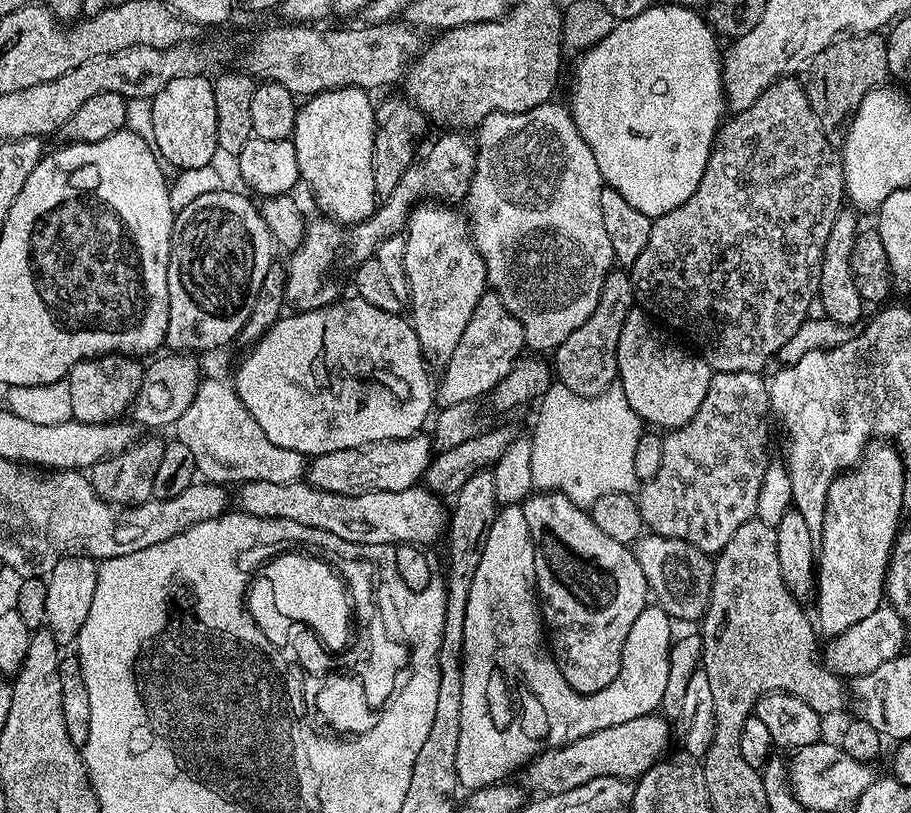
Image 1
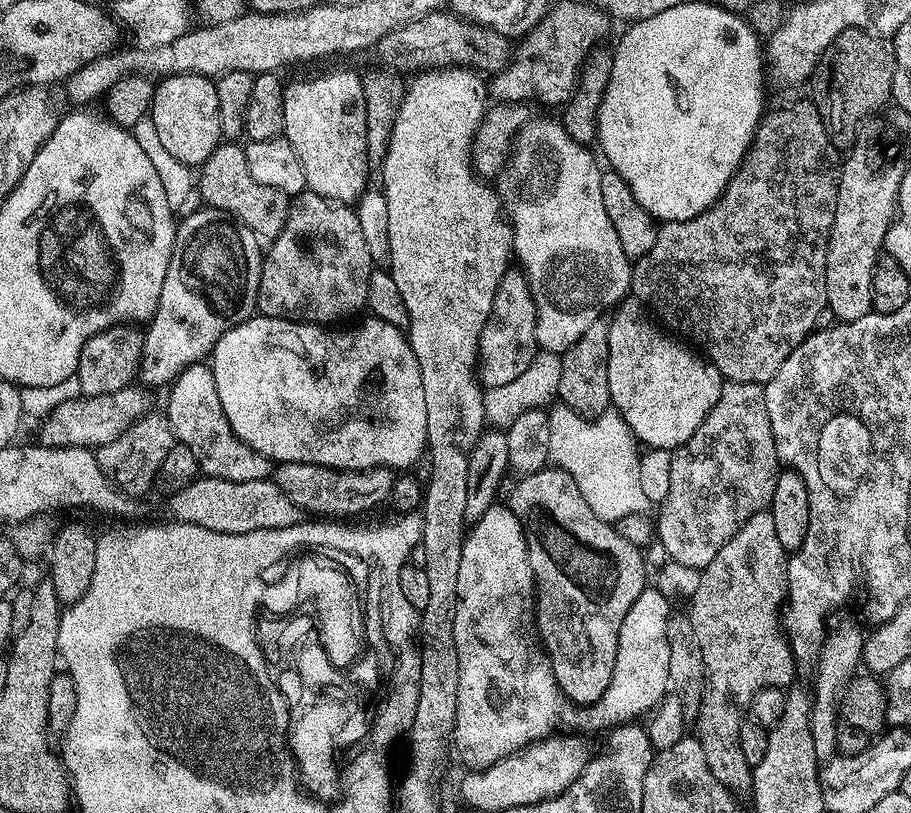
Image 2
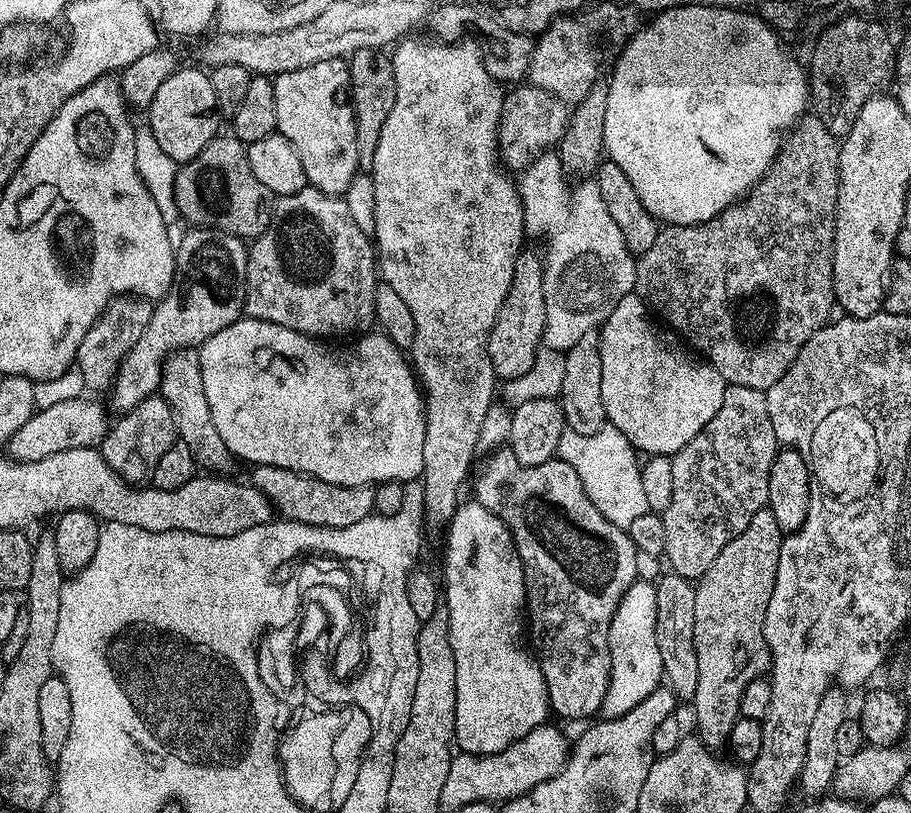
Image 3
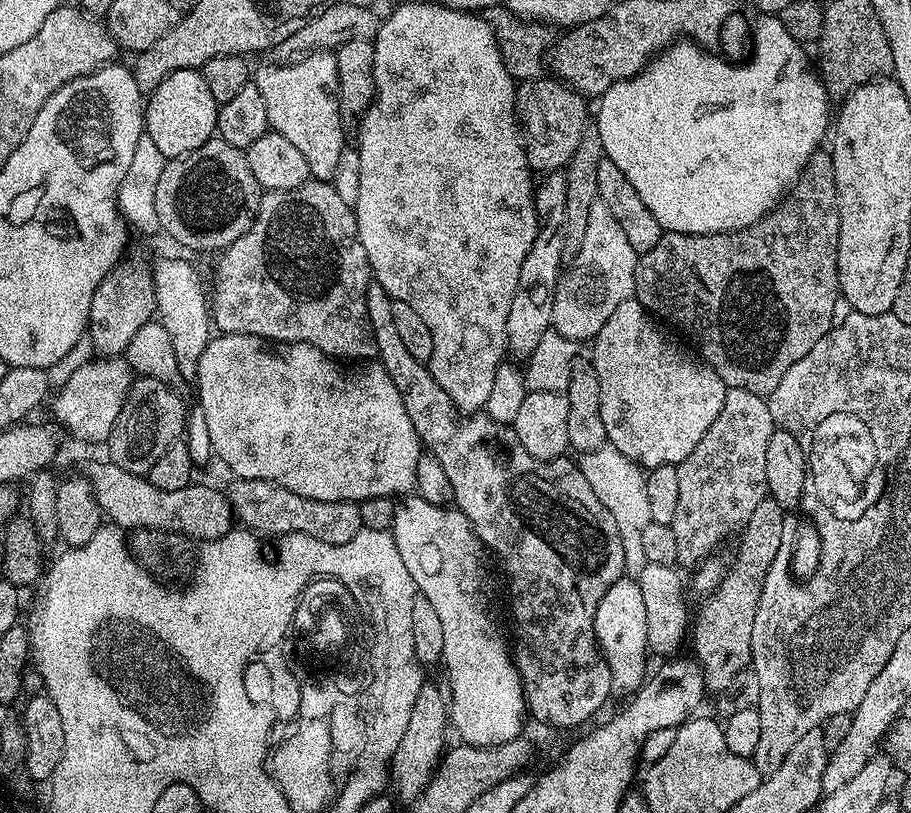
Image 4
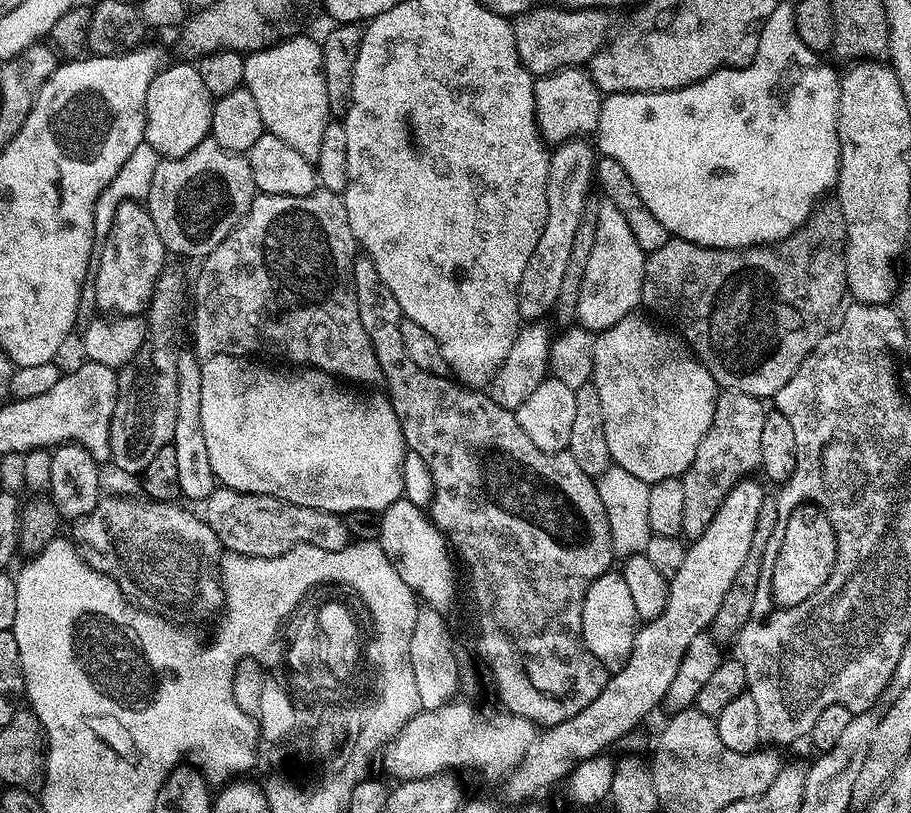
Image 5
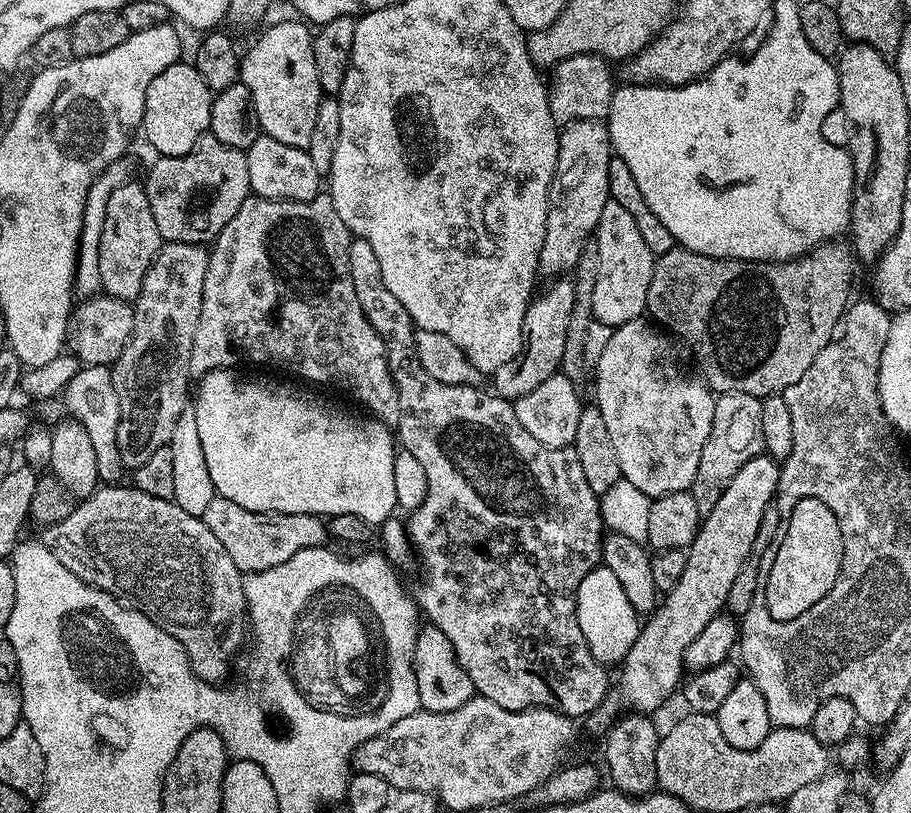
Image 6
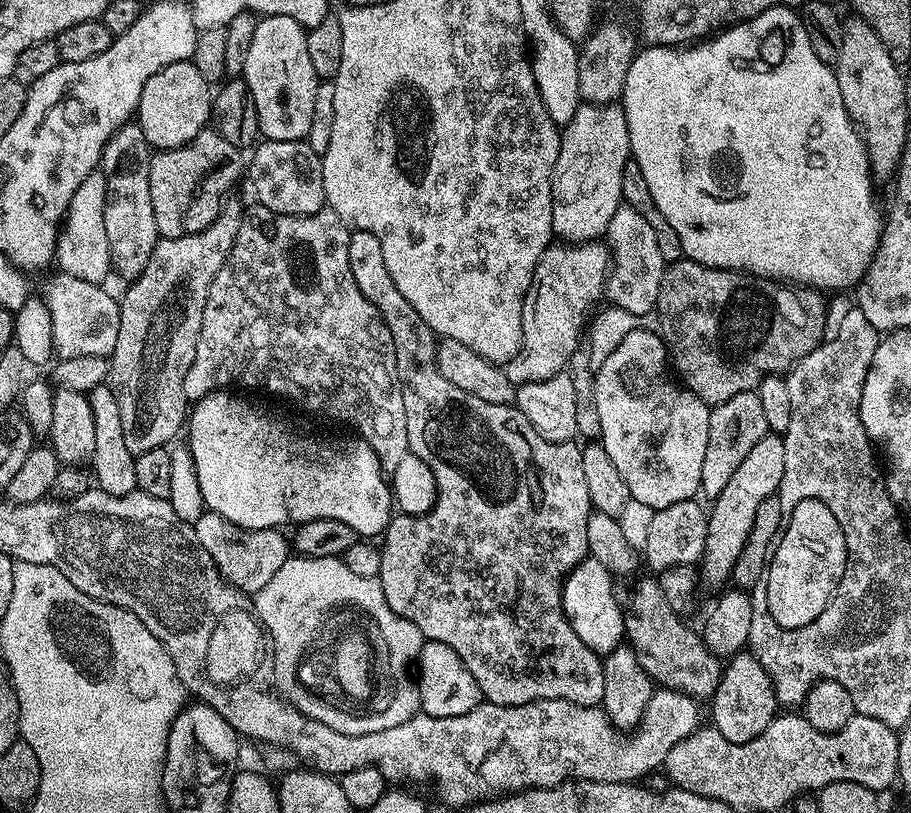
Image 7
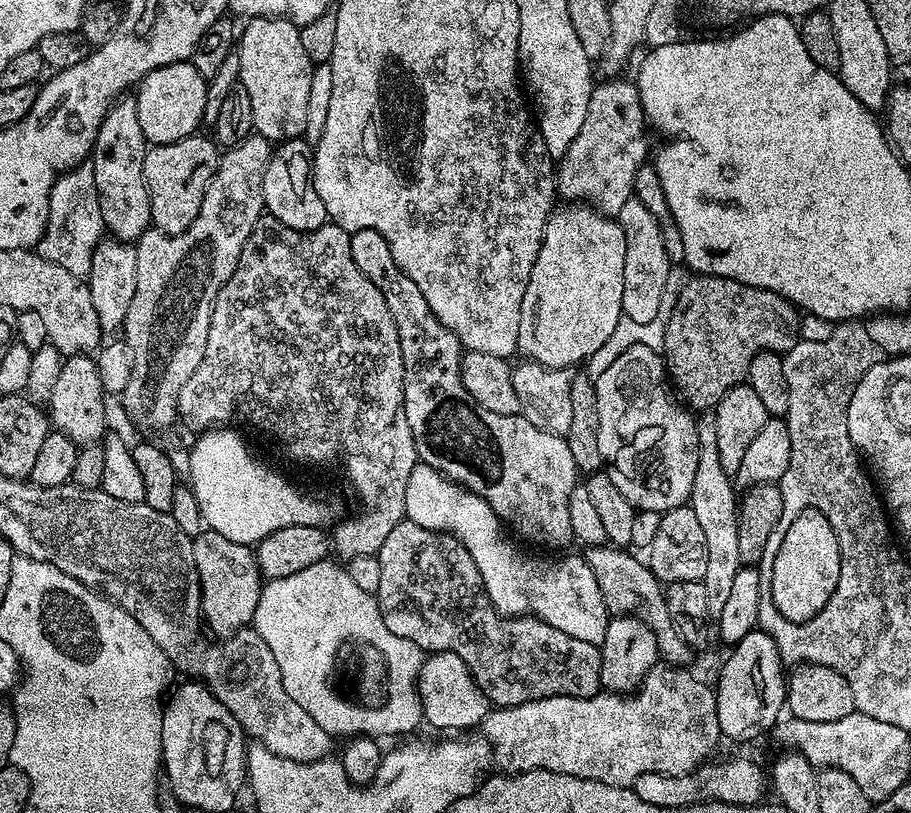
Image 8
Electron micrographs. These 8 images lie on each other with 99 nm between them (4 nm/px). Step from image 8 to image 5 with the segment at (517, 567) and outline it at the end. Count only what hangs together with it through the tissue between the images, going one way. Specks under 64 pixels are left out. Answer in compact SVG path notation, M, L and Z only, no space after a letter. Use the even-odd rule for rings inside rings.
M616 570L602 573L590 590L586 590L584 599L584 644L590 654L594 654L609 673L620 672L630 658L637 627L634 598L630 595L630 586L626 586L626 578Z

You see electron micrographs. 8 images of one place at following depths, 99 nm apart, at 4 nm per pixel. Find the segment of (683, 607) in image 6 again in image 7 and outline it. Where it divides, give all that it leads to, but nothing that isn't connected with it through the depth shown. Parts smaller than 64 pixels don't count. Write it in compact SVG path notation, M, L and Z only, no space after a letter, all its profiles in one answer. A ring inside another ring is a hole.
M769 434L756 443L746 454L745 460L739 464L738 470L731 476L730 482L722 489L710 504L708 512L708 529L704 555L698 565L698 576L710 587L716 588L723 580L727 581L734 570L734 562L738 562L738 554L742 554L742 546L746 546L746 538L750 538L750 526L754 526L754 513L758 506L766 502L766 498L780 492L782 474L786 474L786 446L780 434Z

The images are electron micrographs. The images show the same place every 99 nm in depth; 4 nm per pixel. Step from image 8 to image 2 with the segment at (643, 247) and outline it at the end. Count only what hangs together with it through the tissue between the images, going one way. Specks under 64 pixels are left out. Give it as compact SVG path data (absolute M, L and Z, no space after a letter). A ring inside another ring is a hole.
M532 118L516 133L515 139L511 142L510 159L500 169L499 176L494 180L494 191L500 197L503 215L512 228L512 250L515 263L516 260L520 263L517 264L519 271L523 272L525 279L528 280L528 289L532 291L536 307L536 343L546 352L563 354L567 348L574 346L574 342L578 342L578 338L582 338L582 334L586 334L586 330L590 330L590 326L594 326L594 322L605 315L604 308L611 309L621 303L629 295L632 287L633 261L629 260L622 250L618 242L618 234L615 233L610 217L606 214L606 206L602 202L601 165L596 165L595 158L587 150L588 148L583 143L576 141L567 133L559 119L535 120Z

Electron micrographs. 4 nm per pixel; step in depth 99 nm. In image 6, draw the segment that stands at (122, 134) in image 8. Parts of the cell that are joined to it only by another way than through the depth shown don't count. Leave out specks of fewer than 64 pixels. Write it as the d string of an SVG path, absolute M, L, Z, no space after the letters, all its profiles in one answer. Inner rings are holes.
M129 182L118 186L118 190L110 194L110 202L106 202L106 222L102 222L102 242L98 246L101 289L119 300L135 301L142 290L146 270L150 270L161 247L158 225L154 222L154 213L150 211L150 198L146 198L143 183Z

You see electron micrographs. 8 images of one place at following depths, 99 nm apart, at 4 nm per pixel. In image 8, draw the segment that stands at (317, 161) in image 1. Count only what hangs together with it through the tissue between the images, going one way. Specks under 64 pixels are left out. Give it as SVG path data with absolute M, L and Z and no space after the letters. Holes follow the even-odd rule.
M257 16L249 19L248 24L238 36L240 54L240 82L246 94L250 94L252 127L255 135L266 137L269 142L283 142L303 137L306 130L306 105L310 95L310 78L314 67L312 60L302 46L300 28L279 16Z

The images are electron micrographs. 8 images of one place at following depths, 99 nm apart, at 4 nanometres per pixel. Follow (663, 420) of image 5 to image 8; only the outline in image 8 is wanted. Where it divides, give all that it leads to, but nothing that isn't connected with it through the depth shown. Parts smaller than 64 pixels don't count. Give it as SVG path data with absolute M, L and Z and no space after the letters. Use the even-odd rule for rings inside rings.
M630 346L626 354L618 354L607 370L595 377L594 383L598 394L598 450L602 450L607 474L614 486L622 490L626 502L641 512L663 514L672 508L685 507L692 494L694 474L698 474L697 417L674 395L666 379L661 353L650 346Z

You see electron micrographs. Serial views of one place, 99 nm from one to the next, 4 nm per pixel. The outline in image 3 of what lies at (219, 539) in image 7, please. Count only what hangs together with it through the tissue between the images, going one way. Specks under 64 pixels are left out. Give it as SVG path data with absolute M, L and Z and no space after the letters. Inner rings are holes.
M255 465L251 469L250 483L272 503L273 509L283 519L302 522L319 528L345 528L362 522L362 518L373 515L375 494L371 487L334 486L313 476L307 476L280 466Z

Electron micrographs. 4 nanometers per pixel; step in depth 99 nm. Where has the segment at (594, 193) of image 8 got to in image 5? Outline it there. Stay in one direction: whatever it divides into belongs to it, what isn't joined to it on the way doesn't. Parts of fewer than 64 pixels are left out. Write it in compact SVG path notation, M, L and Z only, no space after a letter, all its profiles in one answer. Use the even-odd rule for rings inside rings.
M584 138L567 140L565 144L557 144L551 149L546 182L546 226L542 230L542 238L538 238L534 254L530 254L530 262L526 262L526 270L522 273L522 282L518 286L521 321L543 321L543 316L547 317L558 302L558 290L561 289L566 262L573 249L574 232L582 218L584 203L590 197L588 190L594 186L597 159L593 145Z

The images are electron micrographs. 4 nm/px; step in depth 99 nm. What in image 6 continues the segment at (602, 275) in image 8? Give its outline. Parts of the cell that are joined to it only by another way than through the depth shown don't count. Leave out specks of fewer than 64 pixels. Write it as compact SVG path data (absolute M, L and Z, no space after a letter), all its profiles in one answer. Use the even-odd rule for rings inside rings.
M556 278L544 293L537 295L526 310L526 318L522 322L522 338L524 345L520 352L506 366L498 366L496 372L491 373L491 387L495 395L504 400L515 401L530 390L535 390L546 382L546 378L557 375L560 372L562 354L566 350L566 334L569 329L570 312L573 309L575 298L575 286L568 278Z

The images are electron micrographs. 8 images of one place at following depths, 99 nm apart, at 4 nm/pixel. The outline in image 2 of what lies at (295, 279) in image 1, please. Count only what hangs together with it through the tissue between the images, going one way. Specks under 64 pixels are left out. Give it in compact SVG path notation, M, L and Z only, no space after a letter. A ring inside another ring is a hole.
M305 190L291 197L286 226L282 226L282 234L278 234L278 238L267 245L266 255L260 265L256 307L261 316L332 326L347 321L344 320L347 316L354 315L359 308L367 305L368 283L373 270L370 250L362 235L362 226L358 226L355 211L347 204L327 200L325 196Z

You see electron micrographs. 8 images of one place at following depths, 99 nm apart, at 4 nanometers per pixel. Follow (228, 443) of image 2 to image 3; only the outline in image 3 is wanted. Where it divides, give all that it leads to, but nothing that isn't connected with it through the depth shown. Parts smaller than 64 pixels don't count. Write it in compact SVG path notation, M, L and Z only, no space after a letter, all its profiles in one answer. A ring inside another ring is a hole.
M173 350L164 357L164 366L160 369L159 395L170 406L174 414L174 422L178 439L190 446L190 454L194 454L197 465L212 474L228 474L234 465L231 450L222 442L222 434L218 434L218 426L214 426L214 418L210 418L210 402L206 402L206 394L200 385L200 358L192 350Z

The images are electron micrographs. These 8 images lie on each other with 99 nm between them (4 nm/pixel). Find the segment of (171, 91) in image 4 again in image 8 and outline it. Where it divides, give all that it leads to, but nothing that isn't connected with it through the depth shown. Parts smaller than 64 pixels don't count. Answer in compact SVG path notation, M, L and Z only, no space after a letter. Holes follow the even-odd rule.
M190 62L158 66L146 78L141 80L134 92L138 123L142 125L142 134L149 145L169 144L193 135L196 127L201 127L206 110L206 90L208 81L194 70Z

